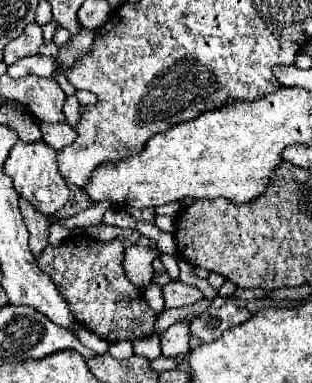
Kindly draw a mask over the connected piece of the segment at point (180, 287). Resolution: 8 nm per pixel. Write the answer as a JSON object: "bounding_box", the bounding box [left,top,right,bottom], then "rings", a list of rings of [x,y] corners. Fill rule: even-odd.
{"bounding_box":[161,280,203,308],"rings":[[[179,280],[169,282],[167,286],[161,288],[163,290],[163,300],[165,300],[165,308],[181,308],[181,306],[191,306],[195,302],[199,302],[203,296],[197,288],[187,286]]]}

